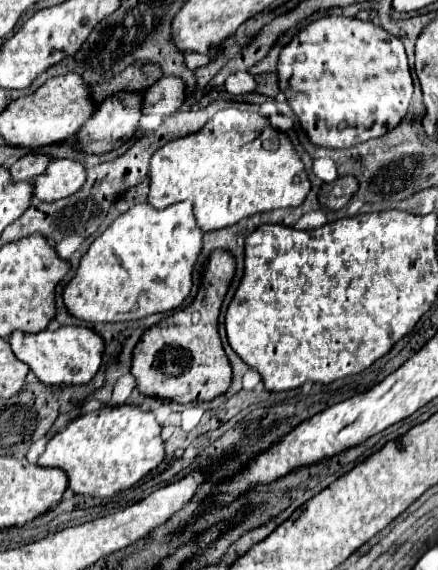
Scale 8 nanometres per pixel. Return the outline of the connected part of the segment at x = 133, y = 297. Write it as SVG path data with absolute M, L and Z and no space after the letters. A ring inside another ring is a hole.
M140 203L122 213L82 257L74 279L64 289L68 311L88 323L118 323L136 321L154 313L166 313L184 303L192 291L194 265L202 253L204 231L198 227L186 203L176 203L166 209L154 209L150 203Z

